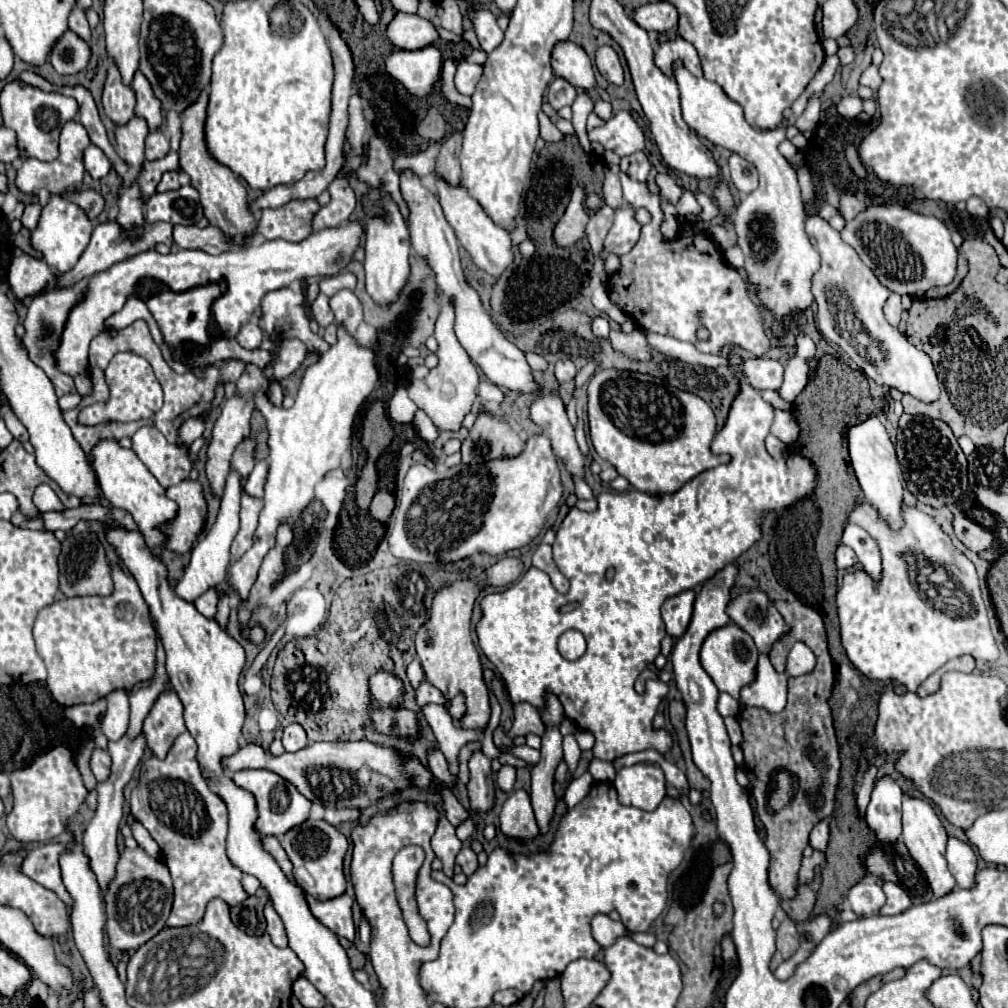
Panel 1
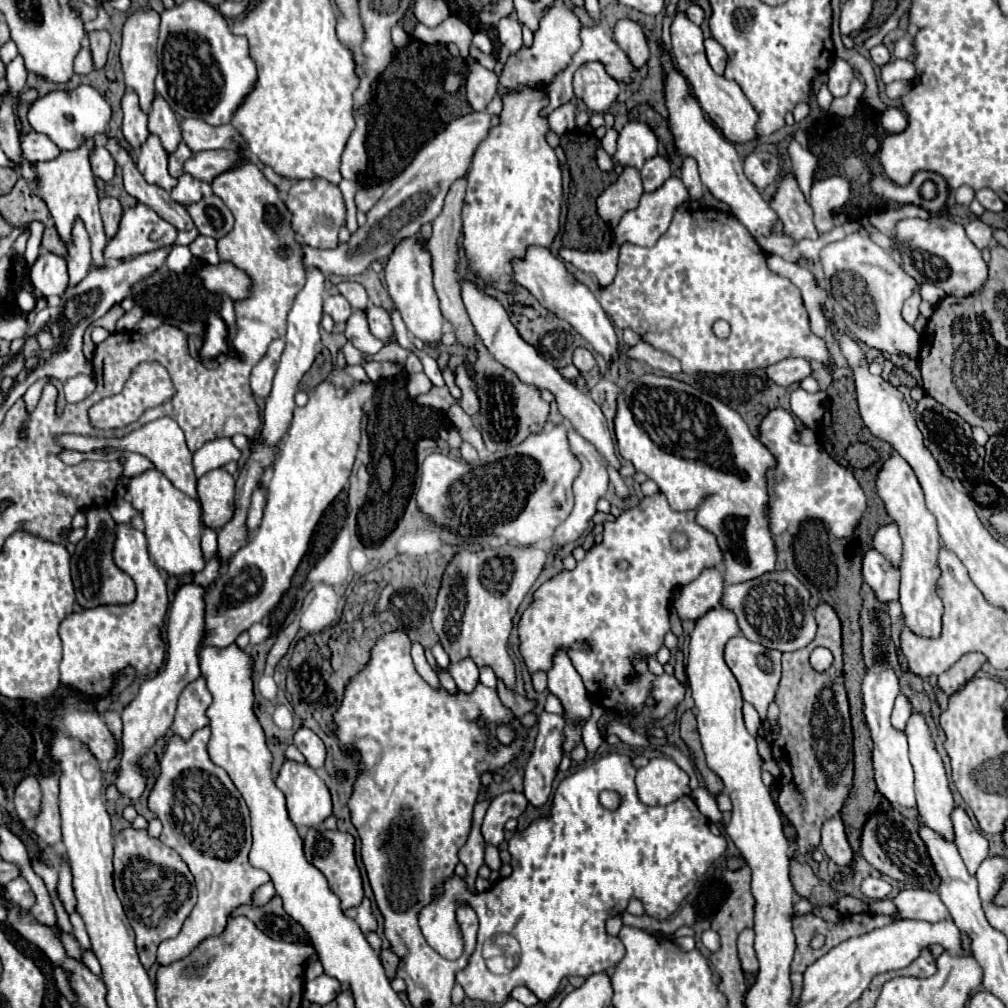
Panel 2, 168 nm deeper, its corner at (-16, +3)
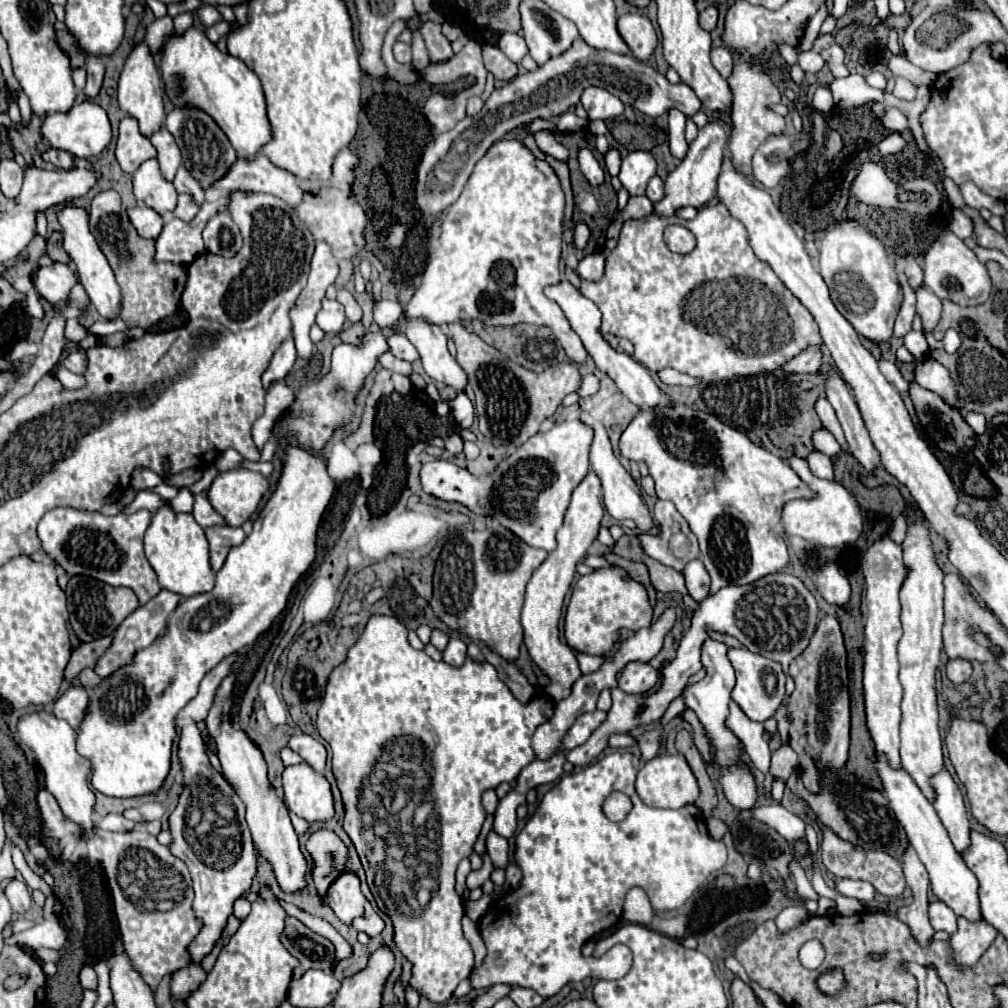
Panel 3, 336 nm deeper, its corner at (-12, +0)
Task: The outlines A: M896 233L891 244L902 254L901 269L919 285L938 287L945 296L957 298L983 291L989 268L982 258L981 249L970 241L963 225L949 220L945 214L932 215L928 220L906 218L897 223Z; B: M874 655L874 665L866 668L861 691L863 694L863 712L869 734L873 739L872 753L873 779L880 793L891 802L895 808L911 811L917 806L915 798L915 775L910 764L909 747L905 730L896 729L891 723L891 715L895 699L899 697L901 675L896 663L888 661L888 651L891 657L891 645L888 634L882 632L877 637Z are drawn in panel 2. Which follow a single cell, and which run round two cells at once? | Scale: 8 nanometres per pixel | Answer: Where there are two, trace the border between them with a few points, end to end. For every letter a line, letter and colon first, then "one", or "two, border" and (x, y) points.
A: one
B: one

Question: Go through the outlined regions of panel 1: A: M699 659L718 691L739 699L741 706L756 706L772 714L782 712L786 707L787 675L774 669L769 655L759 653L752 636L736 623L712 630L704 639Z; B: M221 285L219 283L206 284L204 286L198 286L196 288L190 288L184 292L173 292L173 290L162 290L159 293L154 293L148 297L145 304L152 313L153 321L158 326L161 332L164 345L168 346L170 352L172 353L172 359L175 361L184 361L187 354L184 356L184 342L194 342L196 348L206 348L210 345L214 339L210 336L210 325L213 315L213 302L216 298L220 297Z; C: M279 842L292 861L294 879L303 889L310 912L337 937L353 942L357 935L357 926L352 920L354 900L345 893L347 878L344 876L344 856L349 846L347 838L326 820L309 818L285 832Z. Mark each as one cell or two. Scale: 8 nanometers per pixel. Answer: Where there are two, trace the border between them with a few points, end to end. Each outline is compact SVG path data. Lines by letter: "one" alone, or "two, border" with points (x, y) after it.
A: two, border (759, 653), (753, 679), (738, 692), (739, 698)
B: one
C: two, border (303, 891), (318, 899), (327, 899), (344, 893)

